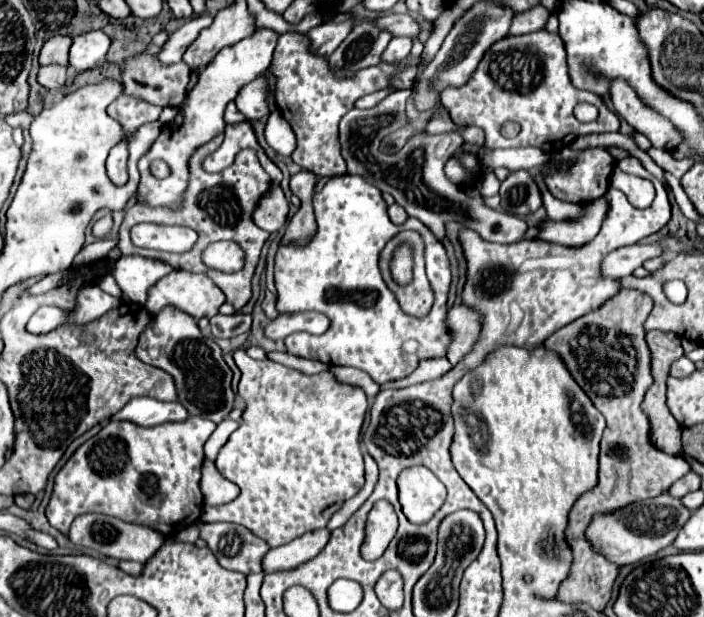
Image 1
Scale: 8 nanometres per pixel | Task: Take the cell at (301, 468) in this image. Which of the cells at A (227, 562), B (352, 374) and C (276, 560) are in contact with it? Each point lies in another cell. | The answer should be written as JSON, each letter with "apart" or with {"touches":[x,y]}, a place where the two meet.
{"A":{"touches":[243,526]},"B":{"touches":[350,385]},"C":{"touches":[297,536]}}

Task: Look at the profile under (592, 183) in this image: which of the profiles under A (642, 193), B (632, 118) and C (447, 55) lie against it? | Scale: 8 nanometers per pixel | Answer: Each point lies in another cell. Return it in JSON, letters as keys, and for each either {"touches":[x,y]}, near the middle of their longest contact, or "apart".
{"A":{"touches":[609,177]},"B":"apart","C":"apart"}

